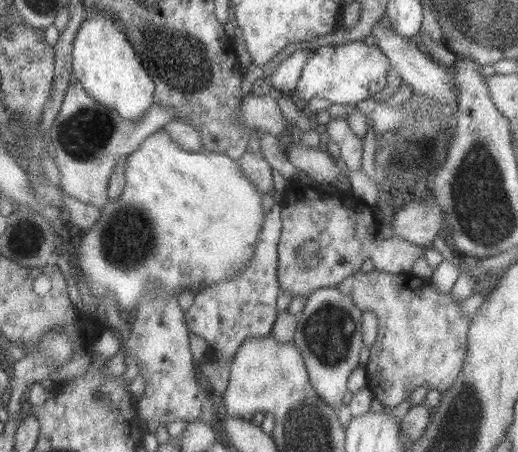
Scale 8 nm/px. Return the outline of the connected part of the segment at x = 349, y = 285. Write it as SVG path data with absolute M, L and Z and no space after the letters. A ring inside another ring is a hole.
M375 269L368 272L357 271L343 278L336 288L341 294L349 296L359 311L371 311L377 318L377 337L369 347L369 360L363 369L366 389L381 406L395 408L417 387L427 387L428 390L441 393L453 384L463 364L468 331L469 317L461 314L460 301L450 294L437 293L427 280L410 273L385 273Z

